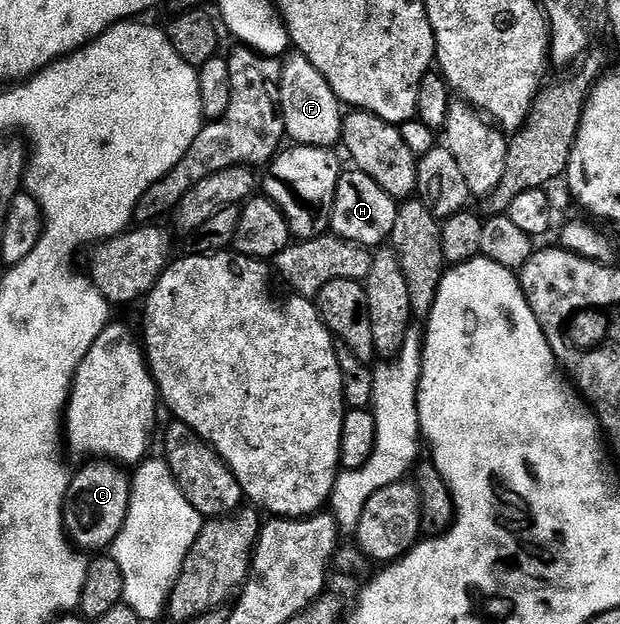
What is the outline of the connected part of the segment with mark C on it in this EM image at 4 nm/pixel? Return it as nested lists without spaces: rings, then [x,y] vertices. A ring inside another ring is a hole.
[[[92,461],[88,467],[82,467],[73,472],[70,484],[66,490],[66,500],[62,506],[62,525],[73,546],[83,552],[102,553],[113,548],[116,537],[128,517],[130,504],[130,475],[122,472],[119,466],[110,461]]]

